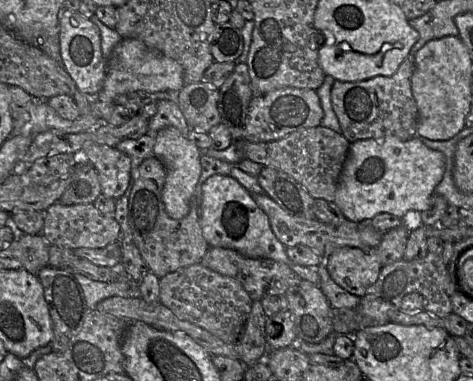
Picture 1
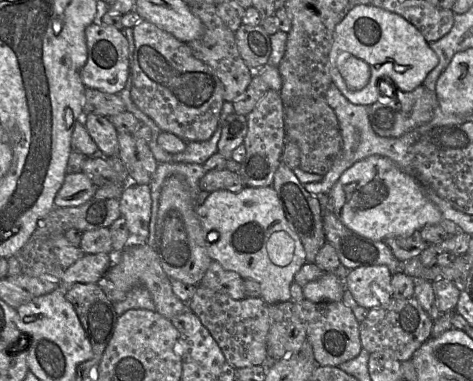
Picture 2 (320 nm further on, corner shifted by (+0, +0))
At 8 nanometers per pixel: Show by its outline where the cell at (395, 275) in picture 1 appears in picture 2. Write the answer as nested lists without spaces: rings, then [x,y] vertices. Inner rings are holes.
[[[414,296],[391,298],[387,304],[369,309],[365,319],[359,323],[361,346],[369,353],[377,352],[399,362],[408,361],[431,338],[433,322]]]

